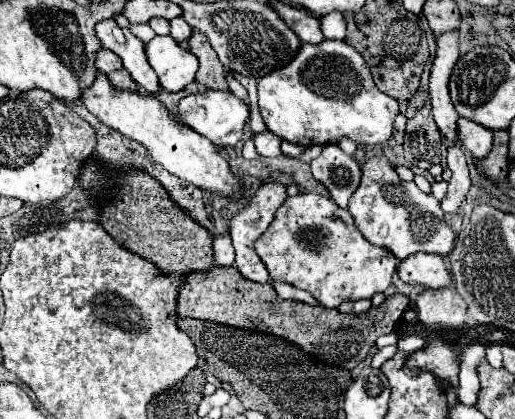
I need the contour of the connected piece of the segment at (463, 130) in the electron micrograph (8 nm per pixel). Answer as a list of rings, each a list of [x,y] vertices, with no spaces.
[[[459,118],[457,128],[459,128],[461,144],[471,152],[473,158],[483,160],[485,156],[489,156],[493,148],[493,132],[489,128],[477,122],[469,122],[467,118]]]

